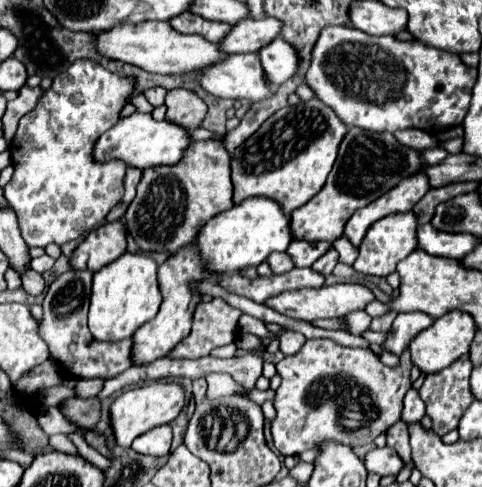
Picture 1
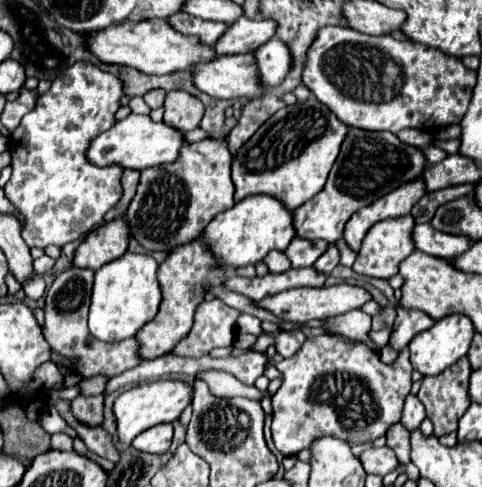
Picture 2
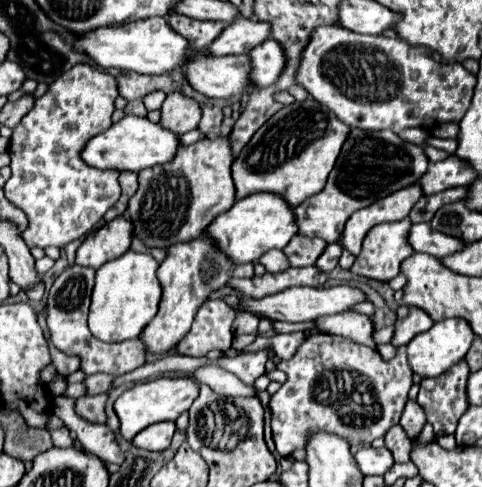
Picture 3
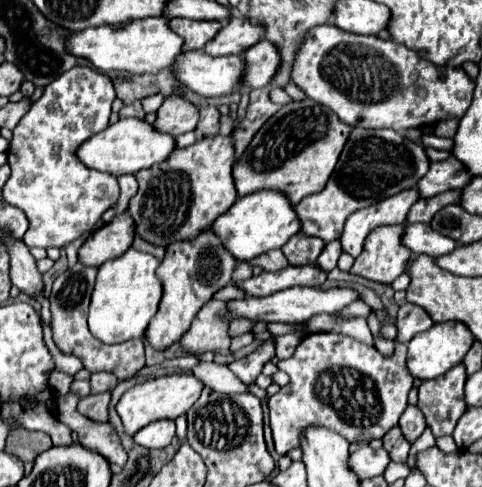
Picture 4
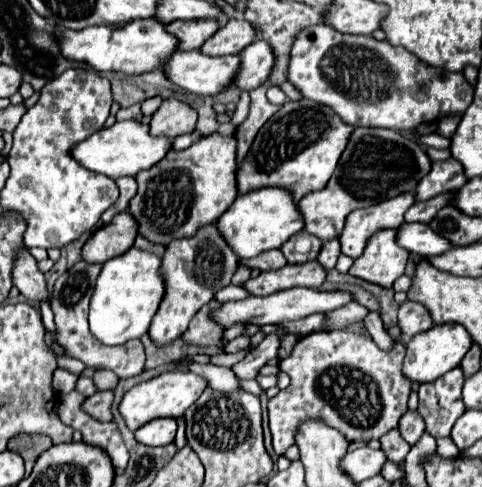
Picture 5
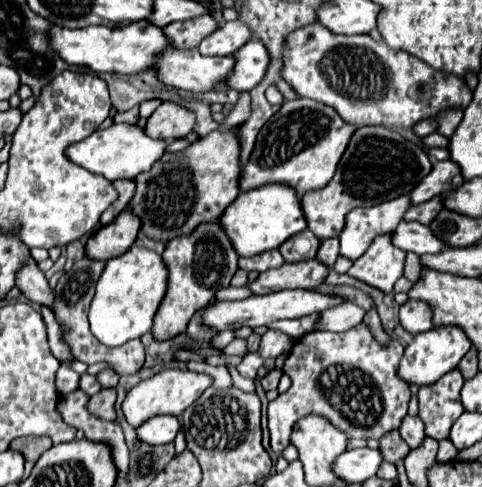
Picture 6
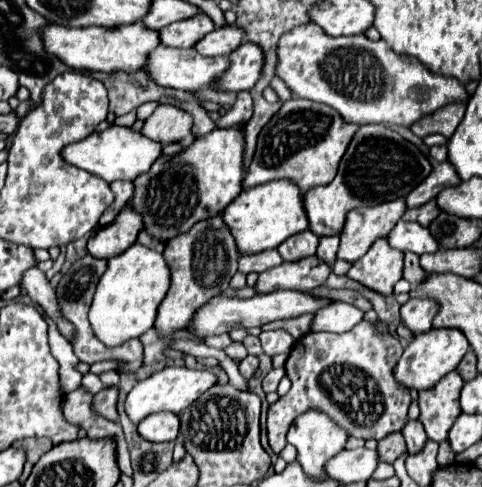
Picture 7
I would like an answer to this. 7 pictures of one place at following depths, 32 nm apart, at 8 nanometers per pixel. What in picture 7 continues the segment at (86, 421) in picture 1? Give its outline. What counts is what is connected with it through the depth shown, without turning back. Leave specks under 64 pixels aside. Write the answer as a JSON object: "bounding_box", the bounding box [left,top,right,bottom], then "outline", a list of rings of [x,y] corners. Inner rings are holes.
{"bounding_box":[92,388,118,420],"outline":[[[102,388],[94,400],[92,400],[92,410],[98,412],[100,416],[108,418],[108,420],[118,420],[118,412],[116,412],[116,400],[118,400],[118,388]]]}

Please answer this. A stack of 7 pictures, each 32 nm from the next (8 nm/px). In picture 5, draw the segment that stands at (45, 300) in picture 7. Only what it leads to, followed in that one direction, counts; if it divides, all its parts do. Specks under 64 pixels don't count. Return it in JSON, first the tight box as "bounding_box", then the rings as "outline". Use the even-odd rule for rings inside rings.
{"bounding_box":[12,248,46,302],"outline":[[[18,248],[16,250],[16,260],[14,260],[14,270],[12,270],[12,280],[14,286],[34,302],[46,300],[46,280],[44,274],[38,270],[34,256],[28,252],[28,248]]]}

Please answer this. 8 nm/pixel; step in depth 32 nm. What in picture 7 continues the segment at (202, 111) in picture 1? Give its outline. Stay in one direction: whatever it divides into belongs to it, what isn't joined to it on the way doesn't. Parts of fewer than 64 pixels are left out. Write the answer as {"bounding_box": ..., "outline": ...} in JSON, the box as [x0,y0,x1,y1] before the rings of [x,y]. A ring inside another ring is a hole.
{"bounding_box":[142,104,192,142],"outline":[[[160,104],[146,120],[142,134],[156,142],[188,142],[192,138],[192,116],[172,104]]]}

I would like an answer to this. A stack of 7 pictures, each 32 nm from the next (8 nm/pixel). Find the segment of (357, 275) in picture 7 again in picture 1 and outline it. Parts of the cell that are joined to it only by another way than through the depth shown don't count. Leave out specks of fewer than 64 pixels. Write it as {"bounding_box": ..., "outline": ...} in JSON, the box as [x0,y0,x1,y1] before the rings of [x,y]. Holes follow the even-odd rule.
{"bounding_box":[354,212,418,276],"outline":[[[398,212],[386,218],[380,218],[372,224],[360,244],[360,256],[354,262],[354,270],[370,276],[388,276],[396,270],[396,264],[404,260],[416,248],[416,228],[418,218],[414,212]]]}

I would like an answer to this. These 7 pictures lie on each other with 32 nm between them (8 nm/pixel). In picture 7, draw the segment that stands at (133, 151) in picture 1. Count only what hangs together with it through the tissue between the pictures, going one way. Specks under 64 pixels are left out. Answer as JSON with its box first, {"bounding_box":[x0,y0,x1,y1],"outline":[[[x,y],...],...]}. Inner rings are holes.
{"bounding_box":[62,124,162,182],"outline":[[[112,124],[110,128],[106,128],[102,132],[94,132],[80,142],[68,144],[62,150],[62,158],[66,162],[104,178],[106,182],[134,180],[140,172],[148,172],[152,162],[158,160],[160,156],[162,156],[162,144],[160,142],[148,140],[146,136],[142,136],[142,132],[132,130],[128,126],[118,126],[118,124]]]}

